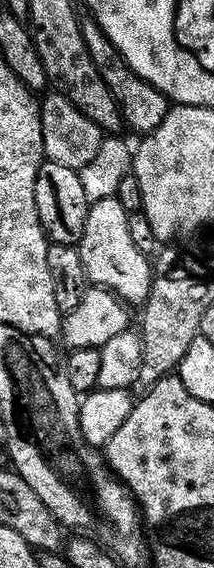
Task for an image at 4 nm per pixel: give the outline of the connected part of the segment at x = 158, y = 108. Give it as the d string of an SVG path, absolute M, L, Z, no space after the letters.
M87 16L81 21L81 30L85 46L89 48L89 56L93 56L93 64L97 64L97 72L101 72L101 80L105 80L105 84L109 88L109 92L113 92L113 96L119 105L119 115L123 118L123 126L126 129L136 130L139 136L148 134L153 128L157 128L157 124L161 124L161 120L165 120L169 109L169 99L156 86L149 85L141 76L137 76L137 72L133 72L133 68L129 68L129 64L125 60L125 56L121 56L121 52L117 52L117 48L113 44L113 40L109 40L109 36L105 36L105 32L94 18Z

